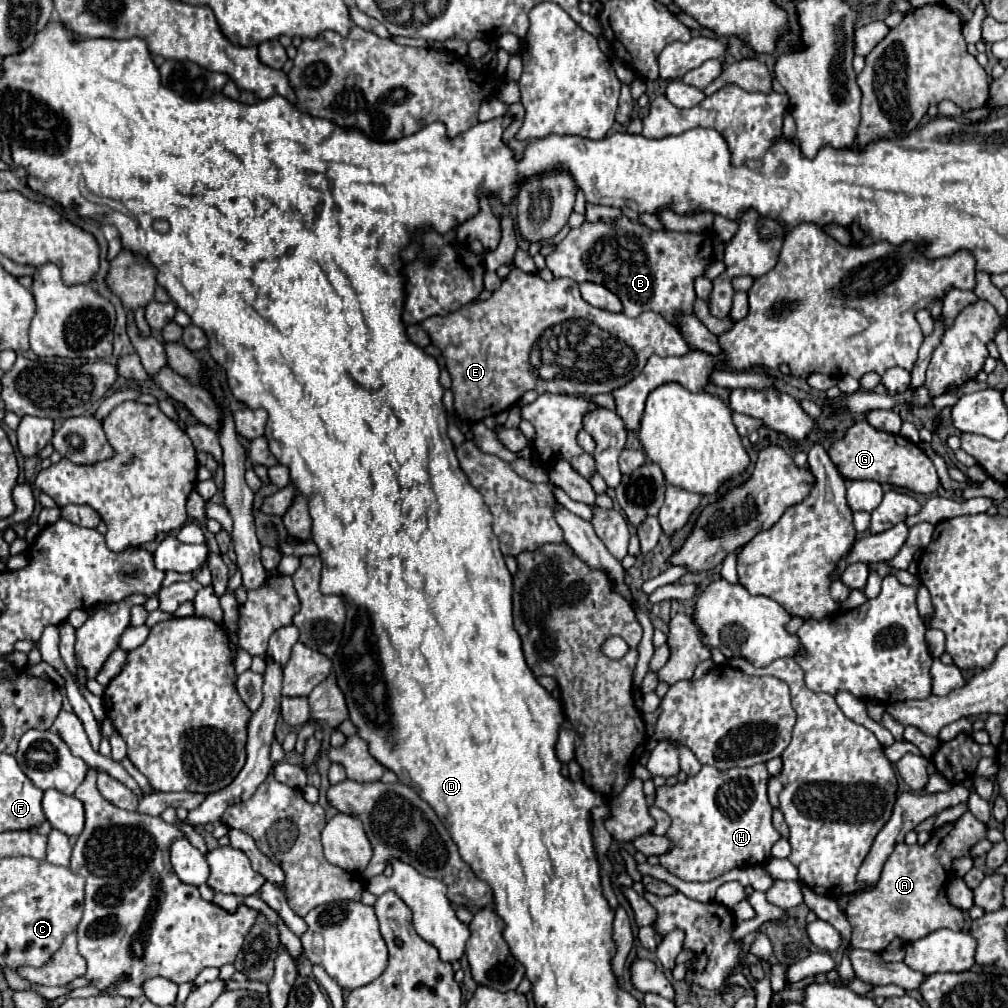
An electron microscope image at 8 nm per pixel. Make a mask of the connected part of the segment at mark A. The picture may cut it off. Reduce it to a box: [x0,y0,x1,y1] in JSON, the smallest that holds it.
[846,812,987,952]

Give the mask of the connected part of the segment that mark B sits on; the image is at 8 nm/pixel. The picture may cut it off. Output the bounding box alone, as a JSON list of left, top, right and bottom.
[545,216,713,330]

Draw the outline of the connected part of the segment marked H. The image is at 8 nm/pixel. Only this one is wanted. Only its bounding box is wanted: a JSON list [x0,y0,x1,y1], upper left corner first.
[655,764,781,882]

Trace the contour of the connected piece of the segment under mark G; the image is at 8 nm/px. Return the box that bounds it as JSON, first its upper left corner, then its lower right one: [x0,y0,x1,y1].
[827,422,939,494]

